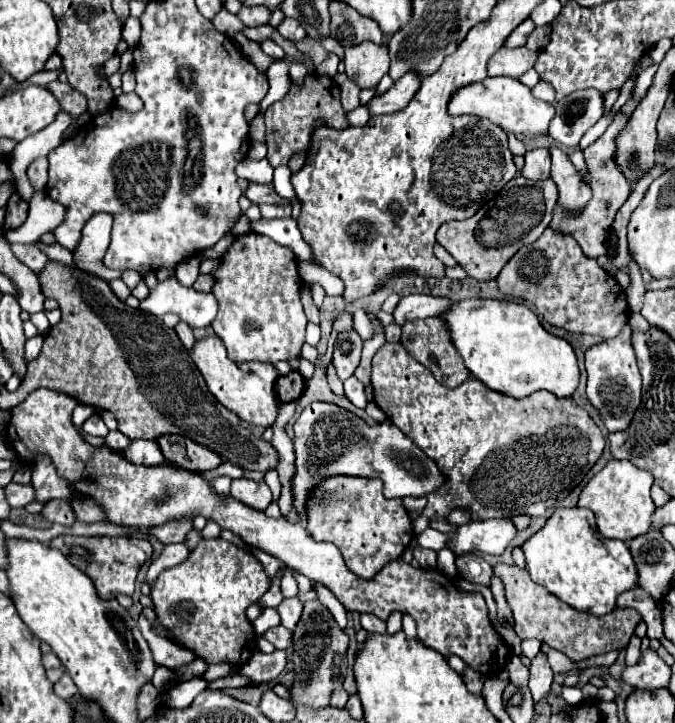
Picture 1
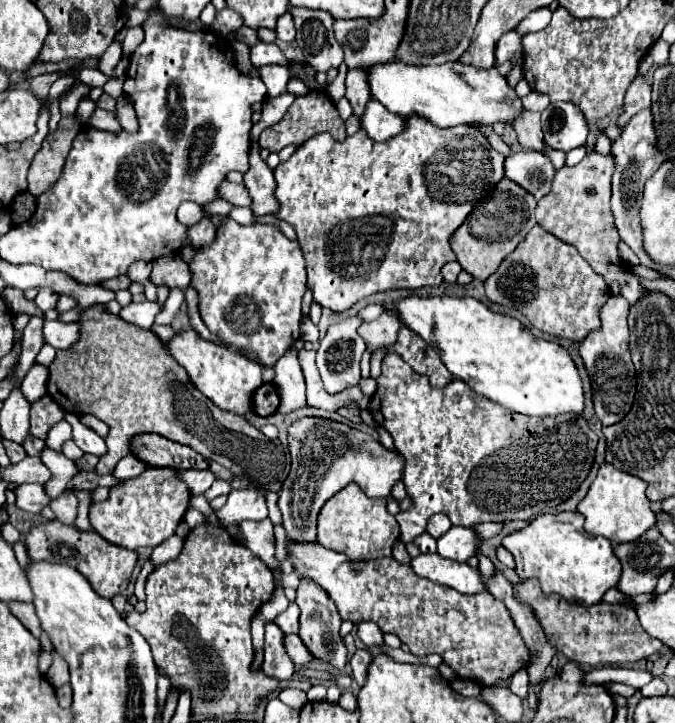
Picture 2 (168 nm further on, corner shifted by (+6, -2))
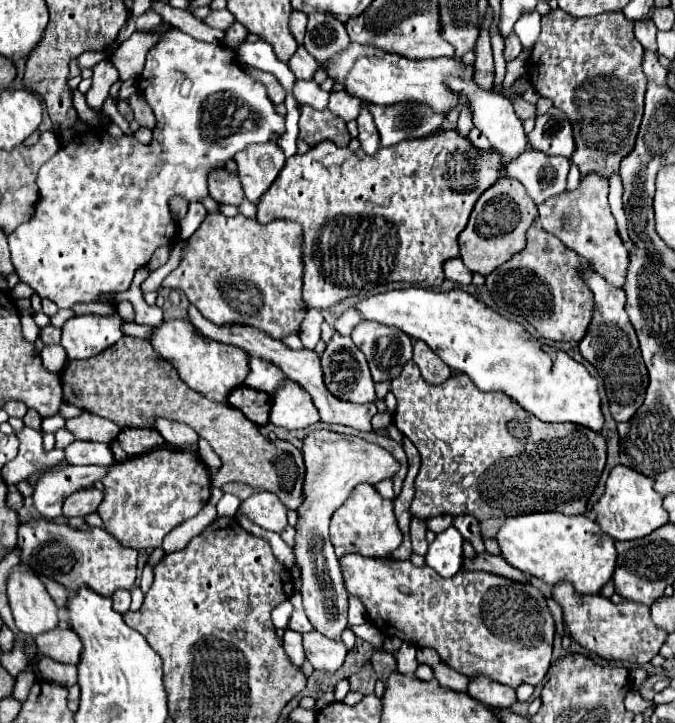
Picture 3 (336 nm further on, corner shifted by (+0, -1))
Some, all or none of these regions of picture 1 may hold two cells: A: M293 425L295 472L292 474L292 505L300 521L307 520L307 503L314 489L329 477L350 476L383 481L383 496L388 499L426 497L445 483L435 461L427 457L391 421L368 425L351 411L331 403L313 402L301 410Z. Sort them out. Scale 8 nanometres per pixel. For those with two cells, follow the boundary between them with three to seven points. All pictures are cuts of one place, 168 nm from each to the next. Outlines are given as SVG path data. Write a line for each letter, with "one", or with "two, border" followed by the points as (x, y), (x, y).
A: one

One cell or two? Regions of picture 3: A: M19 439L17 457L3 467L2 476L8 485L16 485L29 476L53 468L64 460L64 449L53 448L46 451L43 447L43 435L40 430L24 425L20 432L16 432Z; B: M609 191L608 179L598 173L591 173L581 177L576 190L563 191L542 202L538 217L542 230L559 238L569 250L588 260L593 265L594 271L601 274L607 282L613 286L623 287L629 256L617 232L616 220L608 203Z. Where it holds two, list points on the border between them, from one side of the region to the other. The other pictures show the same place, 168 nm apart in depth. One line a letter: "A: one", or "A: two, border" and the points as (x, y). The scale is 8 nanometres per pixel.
A: one
B: one

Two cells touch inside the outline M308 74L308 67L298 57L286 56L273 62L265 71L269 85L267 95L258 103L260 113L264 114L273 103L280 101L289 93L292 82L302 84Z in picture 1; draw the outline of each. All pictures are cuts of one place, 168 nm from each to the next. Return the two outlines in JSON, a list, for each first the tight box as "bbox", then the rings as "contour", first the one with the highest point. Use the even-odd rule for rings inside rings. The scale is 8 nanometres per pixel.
[{"bbox":[258,56,300,114],"contour":[[[286,56],[273,62],[265,71],[265,78],[267,78],[269,89],[267,95],[258,103],[261,114],[264,114],[268,107],[280,101],[289,93],[292,84],[289,64],[300,62],[298,57]]]},{"bbox":[290,62,308,84],"contour":[[[302,62],[300,63],[290,63],[290,75],[292,82],[295,82],[296,84],[302,84],[302,81],[305,79],[305,77],[308,74],[308,67],[305,66]]]}]

